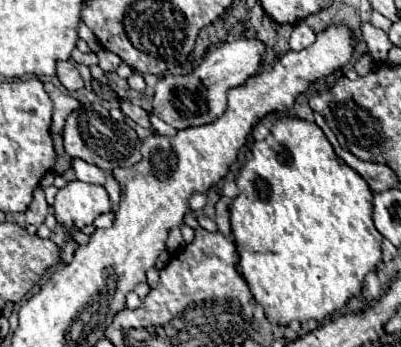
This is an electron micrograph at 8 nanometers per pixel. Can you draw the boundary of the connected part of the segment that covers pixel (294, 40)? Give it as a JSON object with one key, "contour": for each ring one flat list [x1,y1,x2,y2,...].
{"contour":[[299,22,295,28,293,28,293,34,291,34,291,40,289,40,289,46,293,52,299,52,307,46,311,46,315,42,315,32,305,24,305,22]]}

